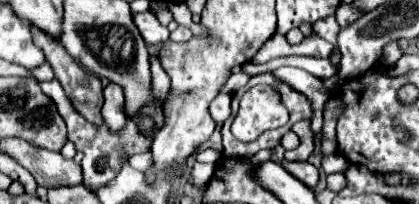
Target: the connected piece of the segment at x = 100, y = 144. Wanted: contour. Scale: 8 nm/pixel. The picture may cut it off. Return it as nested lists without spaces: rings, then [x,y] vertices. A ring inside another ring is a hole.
[[[52,79],[52,81],[44,81],[40,83],[42,91],[46,95],[50,95],[50,99],[56,103],[60,115],[66,125],[68,125],[68,139],[76,145],[78,151],[84,153],[84,159],[82,159],[82,173],[84,173],[84,181],[88,185],[94,185],[94,187],[100,187],[100,183],[108,183],[110,179],[116,177],[116,173],[120,171],[122,163],[126,157],[132,157],[134,153],[146,153],[150,151],[150,145],[152,145],[152,135],[144,135],[138,127],[136,121],[132,119],[126,119],[126,125],[120,129],[120,131],[110,131],[108,125],[102,121],[102,125],[94,125],[90,123],[88,119],[84,119],[84,115],[80,115],[72,101],[68,99],[68,95],[64,93],[64,89],[60,87],[58,79]]]

